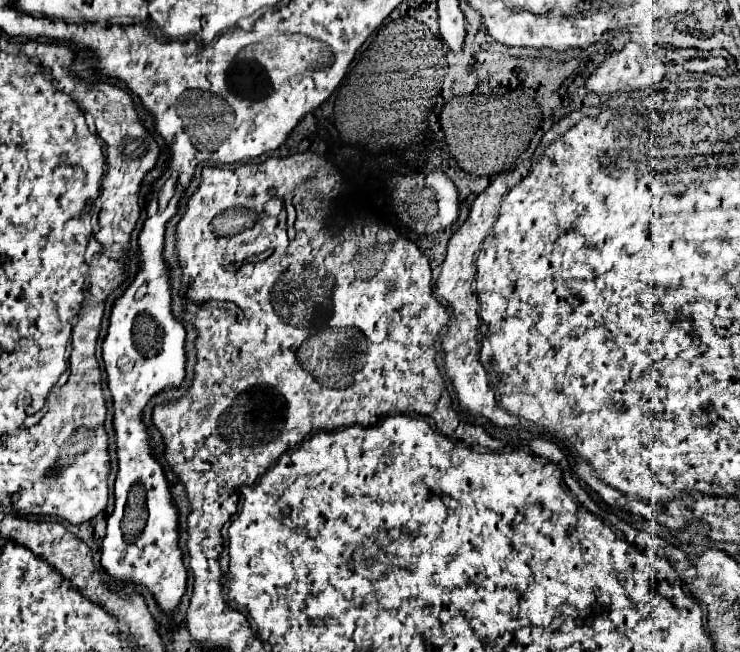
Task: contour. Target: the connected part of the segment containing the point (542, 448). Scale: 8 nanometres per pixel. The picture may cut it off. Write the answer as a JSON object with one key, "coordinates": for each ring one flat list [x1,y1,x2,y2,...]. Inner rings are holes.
{"coordinates":[[531,440,529,442,529,450,533,456,543,458,545,462,567,462,565,461,565,454,559,450,559,446,555,442,549,440]]}

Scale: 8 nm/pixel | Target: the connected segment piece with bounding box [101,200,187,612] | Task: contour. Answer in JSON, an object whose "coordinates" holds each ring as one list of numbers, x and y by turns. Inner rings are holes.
{"coordinates":[[153,200,151,204,147,204,147,220,143,224,143,230,139,234,139,252,141,252,141,270,137,272,137,276,133,278,133,282,129,284,129,288,123,292,123,296,115,302,113,312,111,312,111,320,109,320,109,330,103,342,103,362,105,362,105,372,107,372,107,386,113,394,113,408,115,408,115,432,117,432,117,456,119,456,119,474,115,480,115,512,109,516,107,520,107,536,103,540,103,558,101,564,105,566,105,570,115,578,115,580,131,580,139,586,147,586,157,604,161,606,161,610,171,612,173,608,177,608,177,604,181,602,181,596,185,594,185,582,187,582,187,570,183,566,183,552,179,548,179,510,173,502,171,490,169,490,169,482,165,478,165,472,161,468,161,464,157,462,157,458,151,454,153,446,151,446,151,436,147,434,147,426,141,422,143,420,143,410,147,406,147,402,167,390,167,388,179,388,185,380,185,364,187,364,187,354,185,354,185,326,173,316,171,312,171,268,163,258,163,244,165,244,165,226,167,222,175,216,177,212,177,202,175,204,167,204,165,212,159,212,159,204,157,200],[135,482,141,482,145,486,145,506,149,510,149,518,147,518,147,526,141,532,141,536,127,544,123,530,121,530,121,518,127,506,127,498,129,498,129,490]]}

